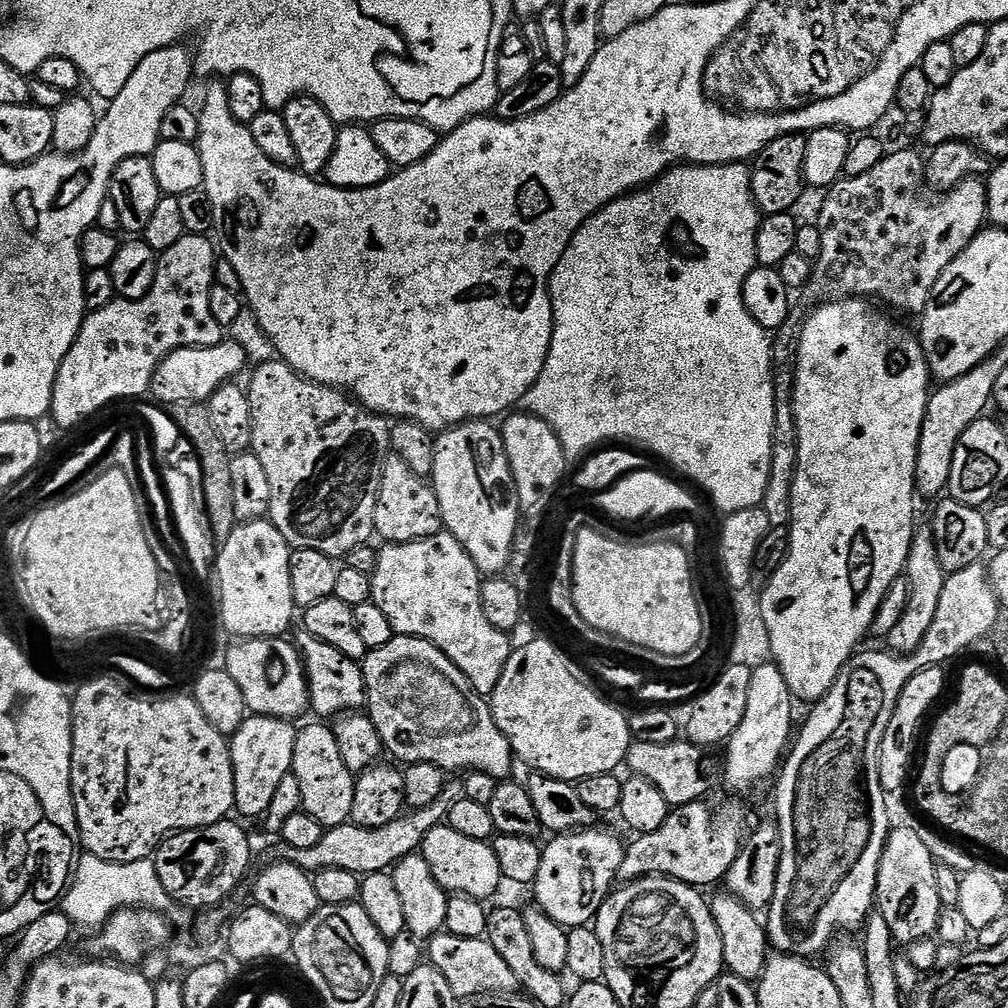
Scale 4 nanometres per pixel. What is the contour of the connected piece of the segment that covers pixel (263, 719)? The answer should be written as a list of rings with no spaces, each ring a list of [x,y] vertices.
[[[249,715],[244,725],[231,737],[232,770],[234,776],[235,811],[244,816],[263,817],[274,799],[278,785],[292,771],[294,742],[298,728],[291,720],[279,720],[273,716]]]

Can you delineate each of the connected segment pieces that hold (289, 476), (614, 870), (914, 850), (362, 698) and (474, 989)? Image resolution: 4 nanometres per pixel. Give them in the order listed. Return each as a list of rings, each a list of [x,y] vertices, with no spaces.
[[[279,358],[255,365],[254,371],[252,381],[246,384],[252,415],[250,451],[262,462],[266,482],[270,482],[268,516],[293,549],[318,550],[333,558],[344,558],[356,547],[367,545],[376,531],[374,510],[378,486],[382,482],[384,462],[390,455],[389,421],[361,408],[349,393],[299,376]]]
[[[593,826],[575,832],[553,835],[552,841],[548,845],[546,843],[543,845],[540,854],[540,865],[534,885],[534,891],[536,891],[535,907],[547,914],[554,923],[561,924],[566,930],[583,928],[595,921],[596,912],[608,899],[620,875],[626,847],[625,841],[620,841],[612,832],[599,832],[598,829],[599,827]]]
[[[893,827],[884,844],[884,853],[878,866],[875,907],[886,918],[890,934],[897,945],[907,946],[929,939],[935,933],[941,904],[936,885],[937,861],[932,861],[928,844],[912,828]]]
[[[300,630],[294,637],[296,650],[304,661],[304,677],[308,679],[308,695],[311,711],[316,711],[320,718],[336,718],[341,713],[351,713],[365,707],[368,691],[364,685],[364,669],[357,661],[346,658],[342,650],[326,646],[314,634]]]
[[[447,934],[433,936],[426,944],[427,959],[440,971],[442,978],[450,982],[450,990],[458,998],[469,996],[487,996],[489,994],[512,994],[518,985],[510,966],[499,956],[498,950],[490,946],[487,938],[454,938]]]

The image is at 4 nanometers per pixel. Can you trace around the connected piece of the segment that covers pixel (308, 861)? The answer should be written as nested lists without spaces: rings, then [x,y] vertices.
[[[445,783],[444,789],[434,802],[430,802],[425,808],[401,814],[398,818],[394,818],[394,822],[386,826],[359,828],[358,825],[349,822],[337,828],[329,828],[325,831],[322,842],[318,842],[318,846],[310,846],[310,850],[294,850],[281,843],[278,848],[279,859],[286,864],[296,864],[302,871],[309,874],[321,872],[323,868],[348,870],[361,878],[375,872],[387,872],[395,868],[396,863],[402,858],[419,853],[426,834],[430,834],[430,830],[434,830],[447,821],[450,806],[454,806],[454,802],[462,799],[463,794],[463,783]]]

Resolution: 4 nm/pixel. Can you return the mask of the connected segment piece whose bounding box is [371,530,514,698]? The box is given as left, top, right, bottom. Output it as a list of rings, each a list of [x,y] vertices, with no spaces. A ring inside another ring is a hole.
[[[446,530],[409,544],[385,543],[376,554],[371,603],[386,614],[393,633],[430,642],[470,682],[477,696],[491,697],[514,650],[509,633],[490,626],[482,614],[482,573],[462,542]]]

